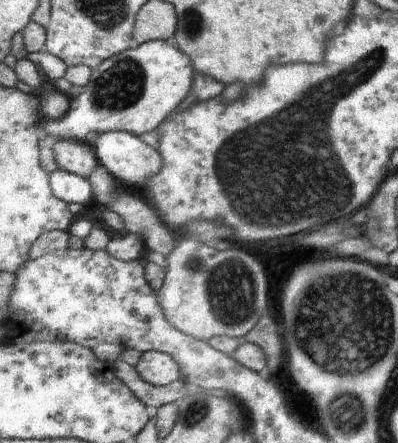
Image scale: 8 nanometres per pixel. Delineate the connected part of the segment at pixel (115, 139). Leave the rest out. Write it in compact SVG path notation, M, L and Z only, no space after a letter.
M127 131L102 132L93 143L97 159L121 183L142 185L160 171L159 151Z

